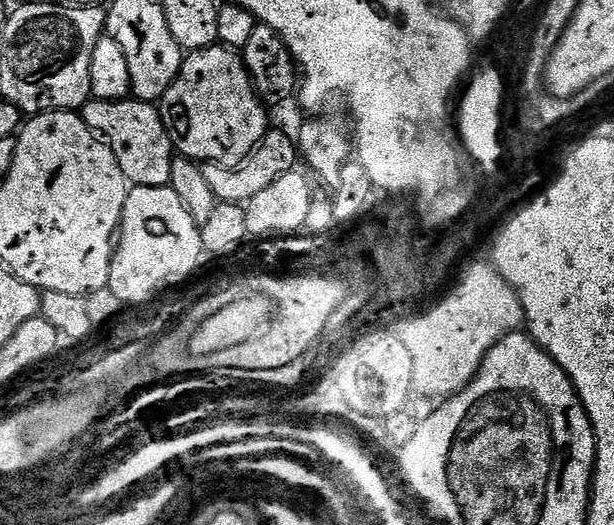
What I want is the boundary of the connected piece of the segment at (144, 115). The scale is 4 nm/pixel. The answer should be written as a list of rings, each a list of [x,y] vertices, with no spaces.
[[[130,96],[122,102],[90,100],[79,111],[93,133],[109,143],[119,168],[123,168],[126,182],[133,186],[170,185],[172,162],[175,157],[173,141],[161,119],[161,111],[154,103],[138,102]]]

